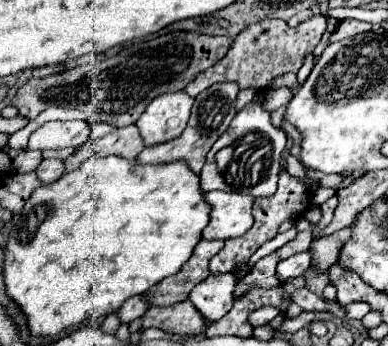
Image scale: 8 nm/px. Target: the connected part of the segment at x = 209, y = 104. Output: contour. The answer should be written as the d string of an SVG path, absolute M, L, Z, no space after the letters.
M219 82L213 84L211 88L207 88L205 92L201 92L195 98L193 110L191 110L191 120L187 124L187 128L183 130L181 136L163 142L163 144L155 144L155 146L147 146L137 158L143 164L163 164L163 162L173 162L173 160L187 160L189 168L193 172L199 172L205 164L205 154L211 150L211 144L227 130L231 118L235 116L235 98L237 98L239 86L235 82Z

